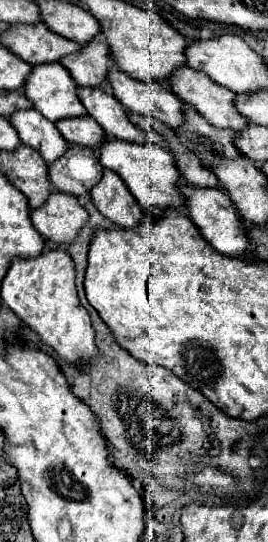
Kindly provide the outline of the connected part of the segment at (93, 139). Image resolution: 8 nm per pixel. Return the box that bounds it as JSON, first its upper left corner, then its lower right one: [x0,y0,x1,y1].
[56,115,106,149]

